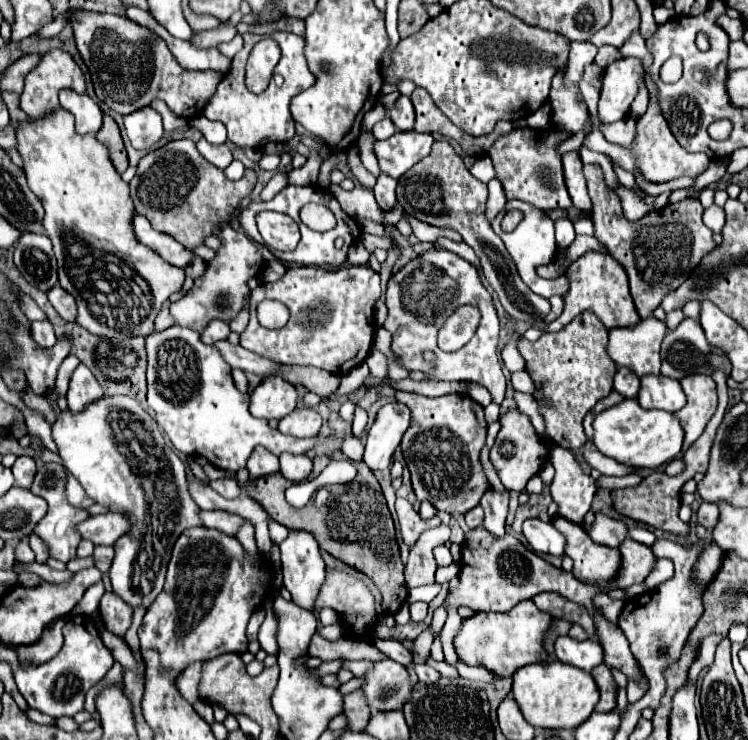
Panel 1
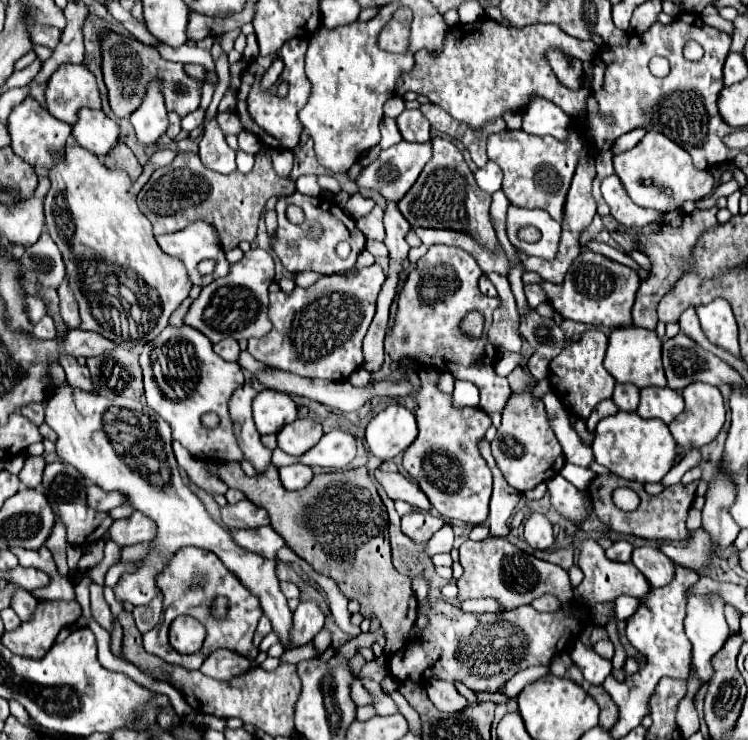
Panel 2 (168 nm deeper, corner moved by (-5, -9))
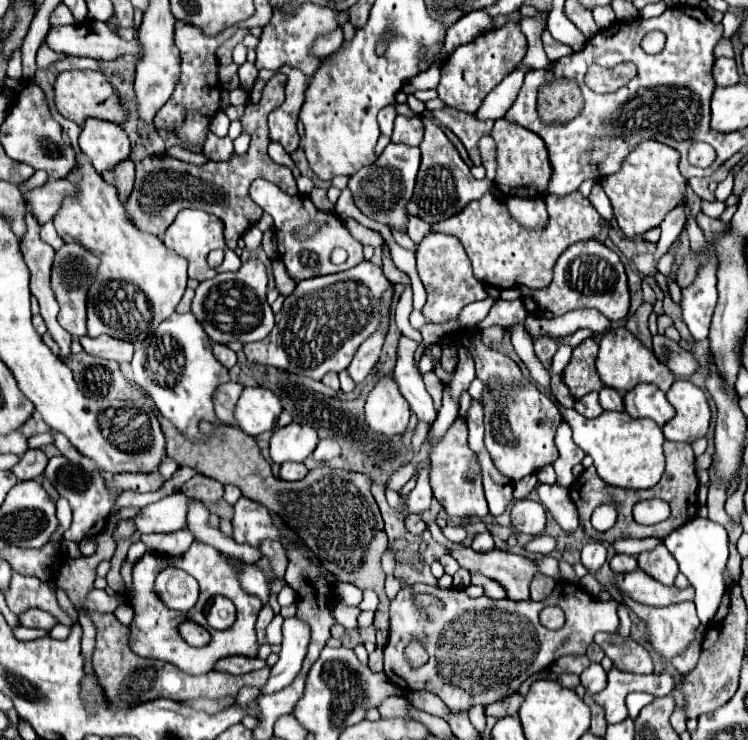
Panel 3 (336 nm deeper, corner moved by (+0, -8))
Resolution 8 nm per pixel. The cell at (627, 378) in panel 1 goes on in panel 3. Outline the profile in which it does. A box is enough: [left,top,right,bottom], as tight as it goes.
[600,388,624,412]

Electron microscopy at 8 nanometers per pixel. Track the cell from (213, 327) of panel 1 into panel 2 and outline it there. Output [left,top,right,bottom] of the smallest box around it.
[213,339,241,361]

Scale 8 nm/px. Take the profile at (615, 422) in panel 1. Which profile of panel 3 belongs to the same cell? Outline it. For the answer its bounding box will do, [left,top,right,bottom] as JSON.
[566,410,664,488]

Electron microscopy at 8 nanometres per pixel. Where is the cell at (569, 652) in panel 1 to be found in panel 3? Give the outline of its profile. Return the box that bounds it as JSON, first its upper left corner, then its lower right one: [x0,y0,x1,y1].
[580,662,606,694]

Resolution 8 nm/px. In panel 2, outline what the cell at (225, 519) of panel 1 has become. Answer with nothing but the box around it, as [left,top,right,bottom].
[231,527,285,559]

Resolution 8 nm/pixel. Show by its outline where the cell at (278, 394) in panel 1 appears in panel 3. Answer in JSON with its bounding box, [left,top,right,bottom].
[234,386,282,436]

